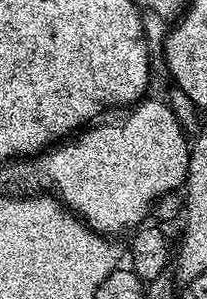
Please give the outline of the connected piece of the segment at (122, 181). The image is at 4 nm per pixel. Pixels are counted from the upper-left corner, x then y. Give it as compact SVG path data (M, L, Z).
M148 100L125 108L117 121L89 124L71 139L25 160L20 169L25 190L47 191L96 233L127 234L145 224L144 216L153 212L156 202L185 184L190 148L175 111L164 101Z

